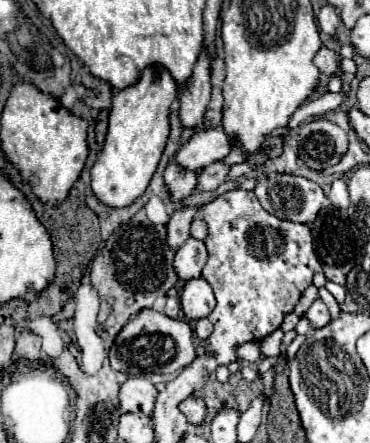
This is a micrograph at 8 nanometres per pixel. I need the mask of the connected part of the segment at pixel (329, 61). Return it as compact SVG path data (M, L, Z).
M322 46L318 50L318 54L314 56L314 64L318 66L320 72L324 74L334 74L338 70L338 54L326 46Z

